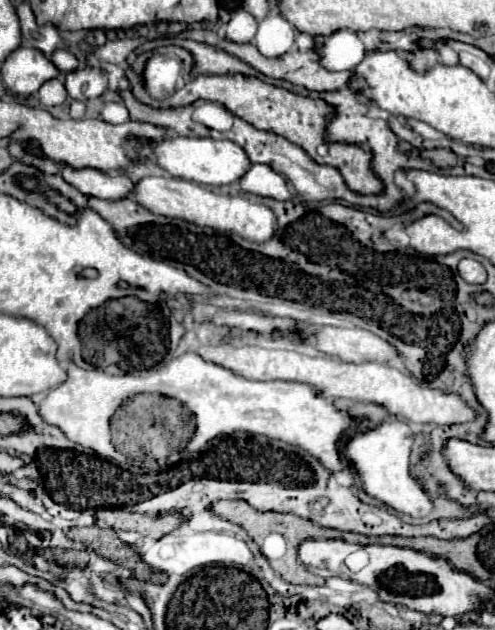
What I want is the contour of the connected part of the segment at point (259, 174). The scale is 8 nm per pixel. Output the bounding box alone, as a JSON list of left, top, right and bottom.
[239,164,291,200]

